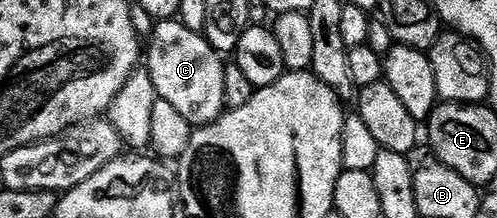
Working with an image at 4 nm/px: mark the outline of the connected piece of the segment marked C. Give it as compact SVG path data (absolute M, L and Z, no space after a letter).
M178 19L159 20L148 38L148 44L150 49L148 45L144 68L149 73L159 98L172 103L172 107L176 107L176 111L180 111L180 115L188 119L191 127L213 125L226 109L226 65L223 54L217 53L202 33L194 33Z

